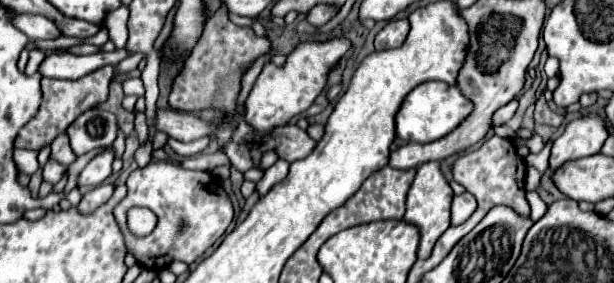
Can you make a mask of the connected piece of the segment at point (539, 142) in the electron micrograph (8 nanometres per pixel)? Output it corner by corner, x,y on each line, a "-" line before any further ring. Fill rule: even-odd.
534,134
530,139
519,139
515,138
514,143
517,147
520,147
521,145
527,146
530,150
530,153
539,153
543,147
544,142
542,138
538,134

